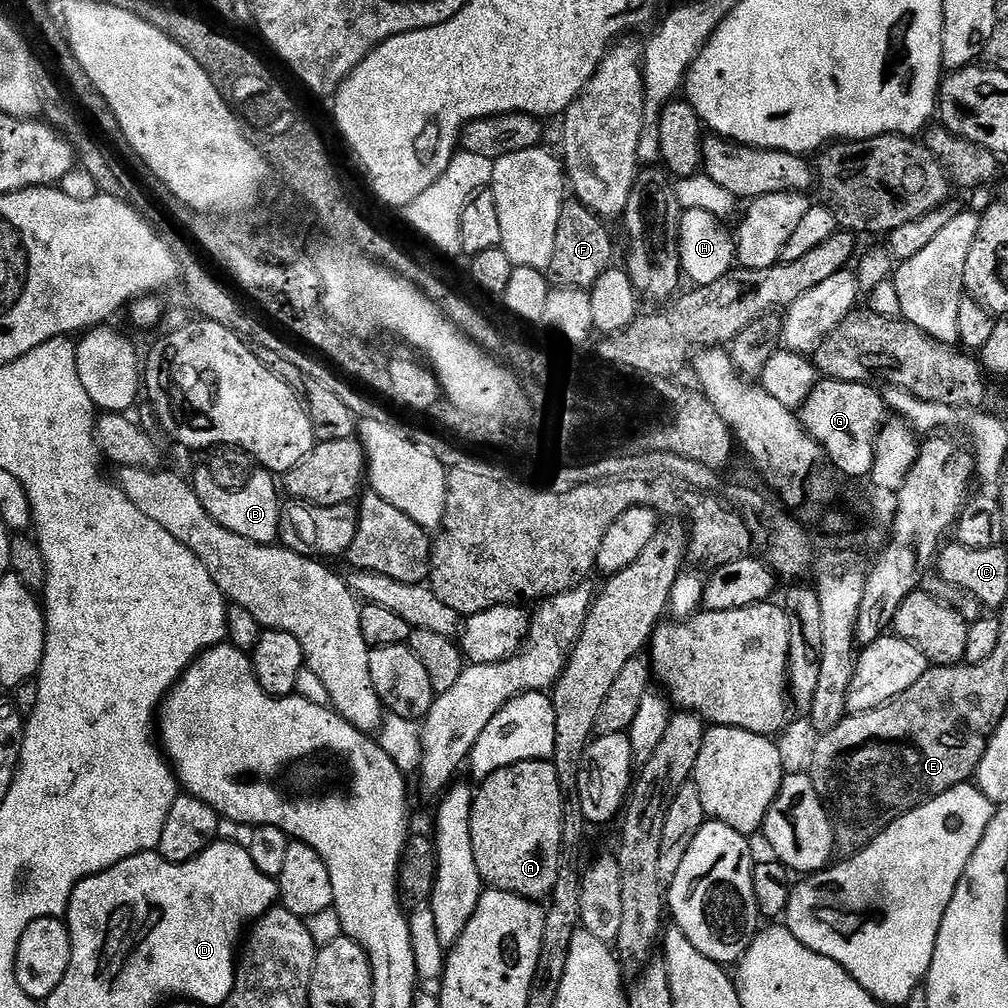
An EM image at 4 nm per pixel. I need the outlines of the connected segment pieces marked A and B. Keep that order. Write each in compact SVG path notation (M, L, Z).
M551 759L527 760L497 770L475 789L470 814L470 842L474 846L474 862L485 885L513 892L537 902L551 897L554 886L561 883L560 859L566 852L562 842L564 791L558 782L558 770Z
M202 466L197 470L194 478L192 477L192 485L198 494L199 501L202 502L203 508L220 526L225 526L226 530L239 534L242 538L253 541L255 544L267 544L270 546L279 539L282 502L278 500L280 492L277 481L276 484L274 482L275 477L267 469L258 468L255 471L252 476L245 480L240 490L229 490L226 486L231 484L232 478L226 469L220 466Z

